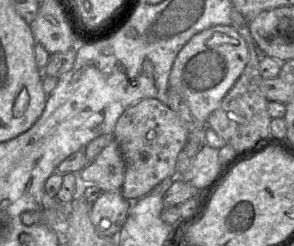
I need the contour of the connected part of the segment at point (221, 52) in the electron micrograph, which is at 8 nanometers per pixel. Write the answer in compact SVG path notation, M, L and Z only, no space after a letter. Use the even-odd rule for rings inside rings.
M232 25L210 27L195 34L179 51L170 71L169 87L184 98L197 121L207 122L242 74L248 56L245 39Z

